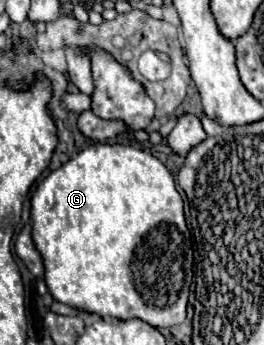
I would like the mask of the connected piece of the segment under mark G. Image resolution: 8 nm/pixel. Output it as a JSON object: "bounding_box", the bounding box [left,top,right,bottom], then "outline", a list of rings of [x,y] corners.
{"bounding_box":[33,144,193,328],"outline":[[[91,144],[85,150],[81,150],[73,160],[51,172],[35,190],[33,194],[33,244],[37,252],[43,258],[43,280],[51,292],[51,296],[67,306],[73,306],[75,310],[97,314],[97,316],[111,316],[119,320],[131,320],[139,318],[153,328],[171,328],[185,320],[187,316],[187,304],[189,304],[189,292],[193,282],[193,246],[191,246],[191,234],[185,224],[183,214],[183,198],[175,188],[173,174],[151,154],[137,150],[133,146],[119,146],[119,144]]]}

